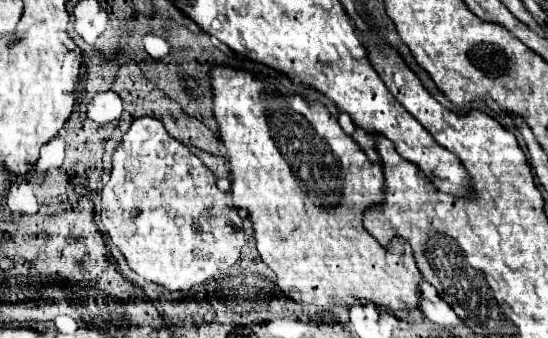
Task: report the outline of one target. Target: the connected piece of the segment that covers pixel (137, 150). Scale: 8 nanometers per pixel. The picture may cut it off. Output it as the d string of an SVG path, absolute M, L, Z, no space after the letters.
M137 118L133 120L131 128L123 134L123 140L119 144L119 148L113 152L113 170L111 170L111 178L109 182L105 184L103 192L101 192L101 222L103 222L103 230L105 234L111 238L111 242L123 252L123 256L127 258L129 266L139 274L143 276L147 282L155 282L159 286L163 286L165 290L169 292L185 292L225 270L229 270L237 260L239 260L239 252L241 252L241 246L245 242L243 238L243 224L241 224L241 218L237 214L237 208L231 206L231 196L227 192L221 192L217 186L215 186L215 176L211 174L211 170L179 140L175 140L165 128L163 124L157 120L157 118Z

